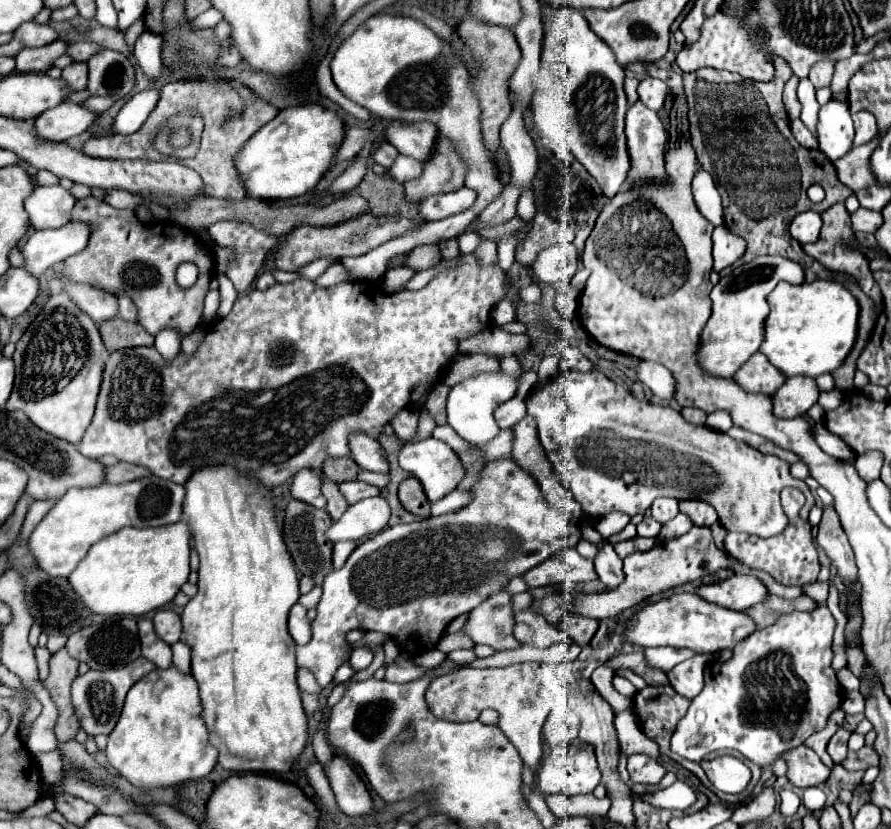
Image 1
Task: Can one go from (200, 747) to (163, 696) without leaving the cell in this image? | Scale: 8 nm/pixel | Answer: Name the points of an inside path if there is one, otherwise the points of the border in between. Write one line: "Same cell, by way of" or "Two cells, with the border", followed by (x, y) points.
Same cell, by way of (185, 734)

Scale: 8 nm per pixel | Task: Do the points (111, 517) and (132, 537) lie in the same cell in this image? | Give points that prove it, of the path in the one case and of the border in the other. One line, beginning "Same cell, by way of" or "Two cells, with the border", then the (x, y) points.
Two cells, with the border (67, 578), (96, 542), (119, 532), (122, 528), (167, 526), (184, 520)

